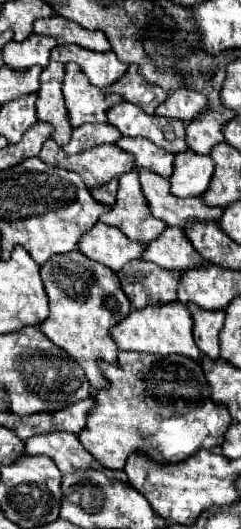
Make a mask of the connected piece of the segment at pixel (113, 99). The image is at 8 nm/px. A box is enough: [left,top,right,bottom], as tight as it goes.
[64,63,124,127]

